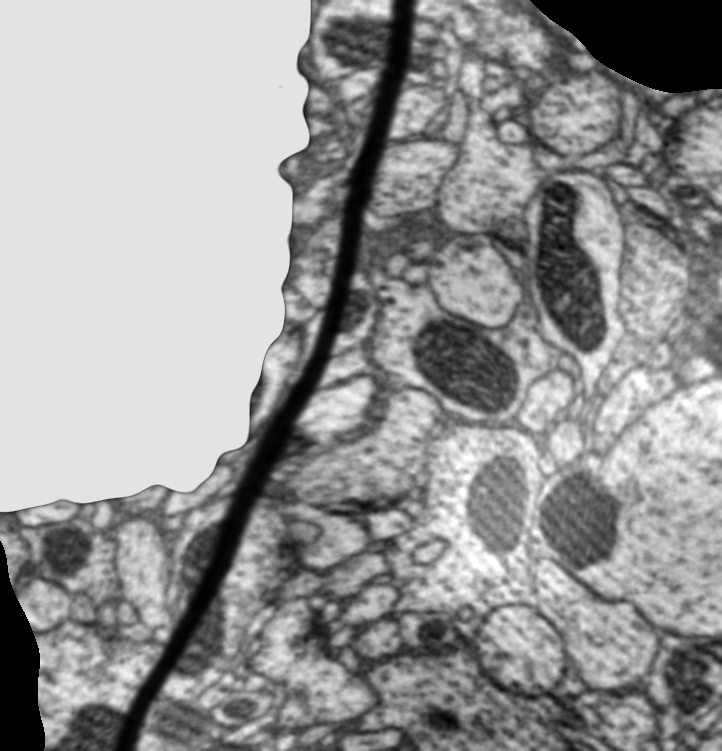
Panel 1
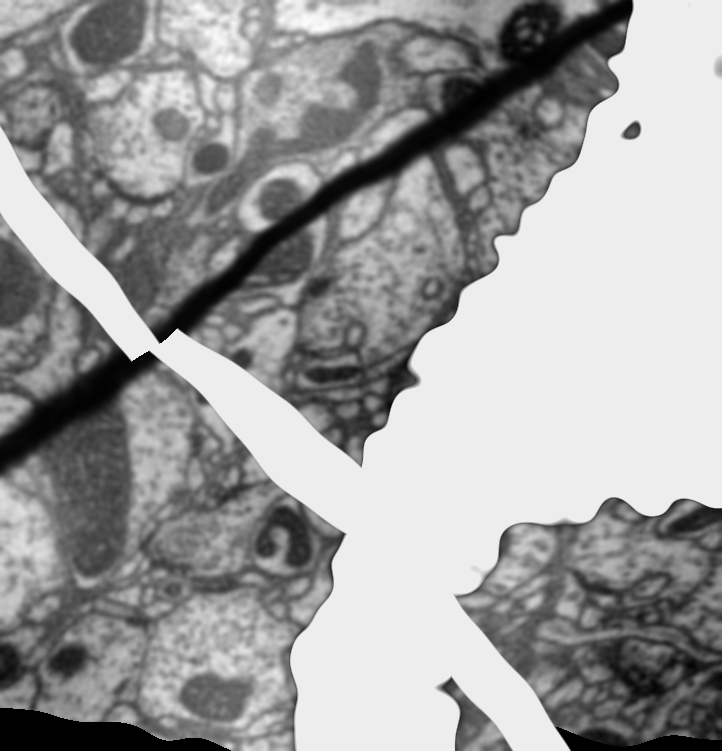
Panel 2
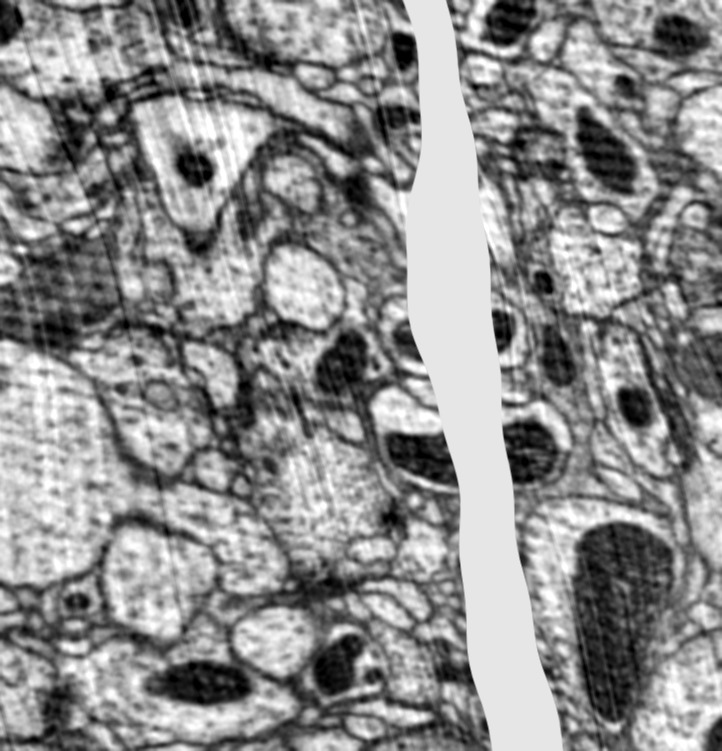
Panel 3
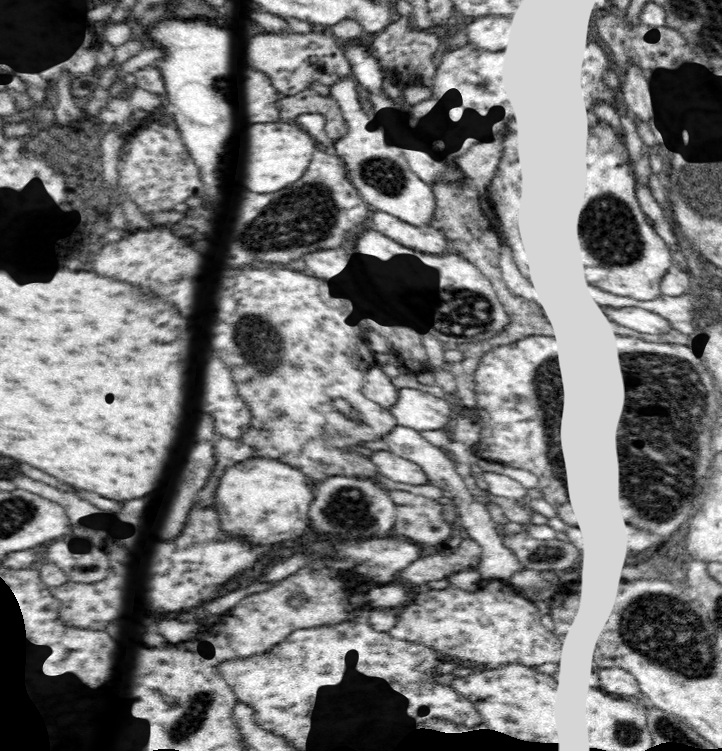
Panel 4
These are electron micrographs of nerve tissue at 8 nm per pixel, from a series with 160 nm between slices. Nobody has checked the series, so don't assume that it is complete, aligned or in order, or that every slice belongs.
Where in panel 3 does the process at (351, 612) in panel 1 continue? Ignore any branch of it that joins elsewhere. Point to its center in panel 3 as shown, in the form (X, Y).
(383, 605)

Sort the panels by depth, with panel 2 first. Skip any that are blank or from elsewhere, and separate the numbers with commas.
2, 3, 4, 1

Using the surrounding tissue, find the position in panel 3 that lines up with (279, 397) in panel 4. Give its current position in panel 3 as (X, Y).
(300, 559)

